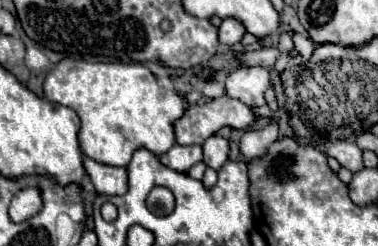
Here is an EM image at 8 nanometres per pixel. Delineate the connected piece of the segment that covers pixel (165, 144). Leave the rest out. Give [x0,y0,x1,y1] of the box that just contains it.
[44,58,186,166]

